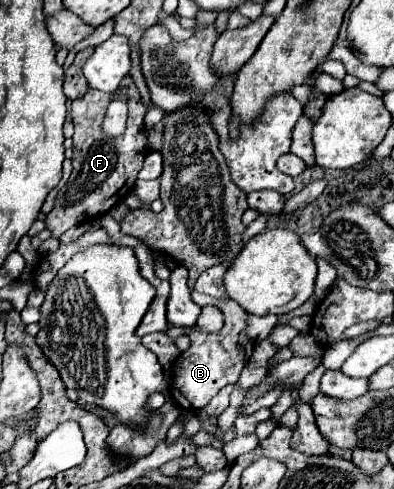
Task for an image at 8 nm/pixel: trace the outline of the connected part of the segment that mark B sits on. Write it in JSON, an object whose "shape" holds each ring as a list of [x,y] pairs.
{"shape":[[[193,291],[193,301],[201,307],[215,305],[223,313],[223,327],[217,333],[205,333],[197,325],[189,327],[185,335],[189,337],[189,349],[175,361],[173,365],[173,381],[171,381],[171,397],[173,401],[189,411],[203,409],[225,385],[238,380],[245,361],[255,349],[255,341],[247,335],[247,313],[233,303],[233,299],[215,299],[203,293]]]}

